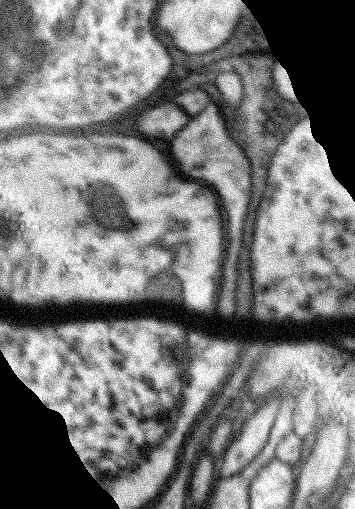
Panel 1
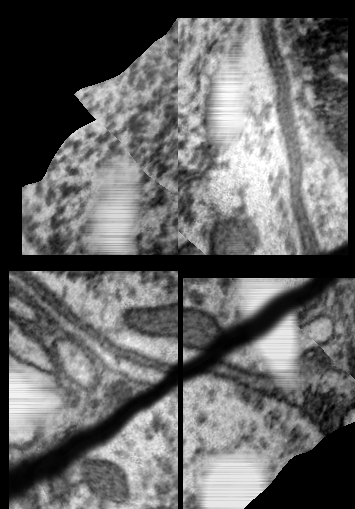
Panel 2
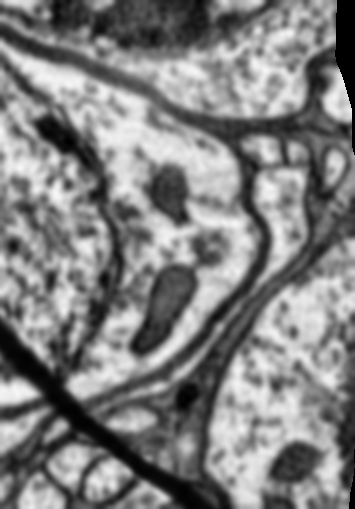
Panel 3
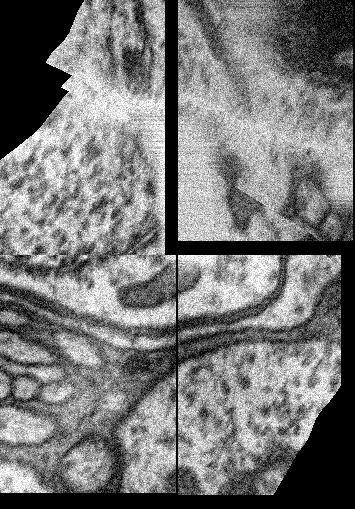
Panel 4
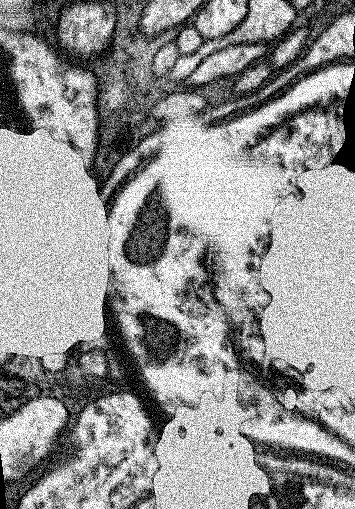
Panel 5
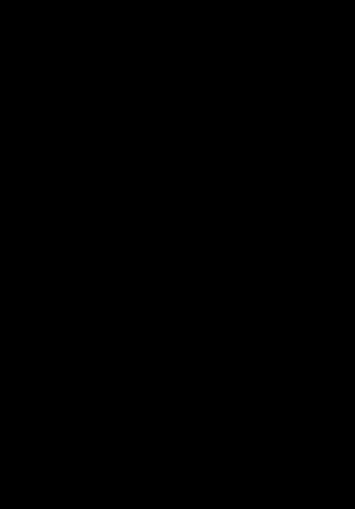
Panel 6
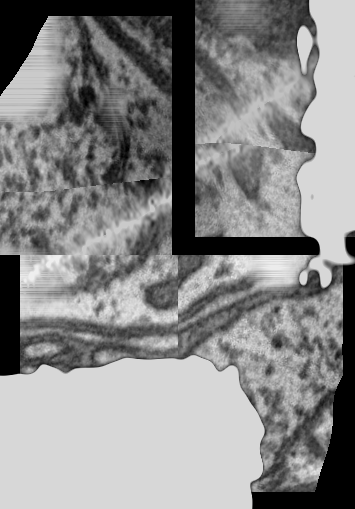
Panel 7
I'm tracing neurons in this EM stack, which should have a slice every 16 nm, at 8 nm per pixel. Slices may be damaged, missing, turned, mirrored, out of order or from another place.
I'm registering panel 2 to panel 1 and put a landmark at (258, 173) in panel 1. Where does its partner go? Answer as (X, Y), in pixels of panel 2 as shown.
(270, 384)

